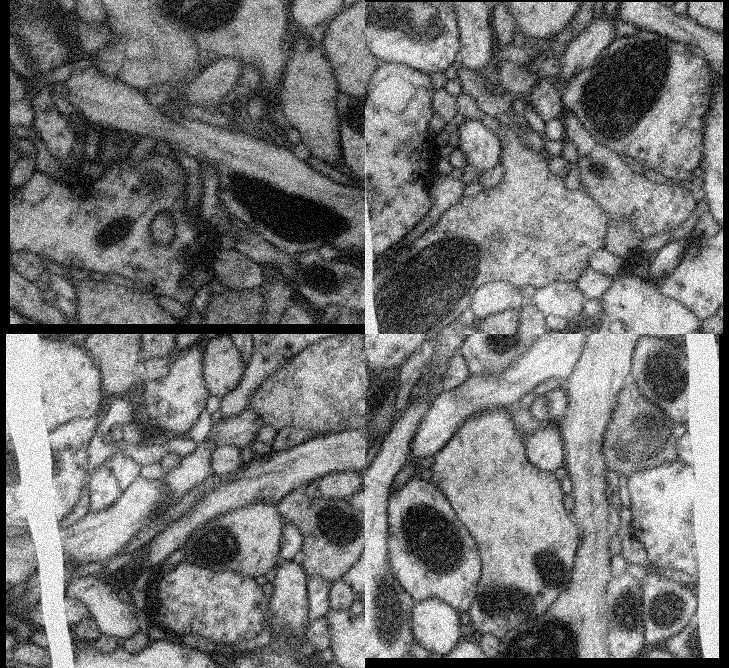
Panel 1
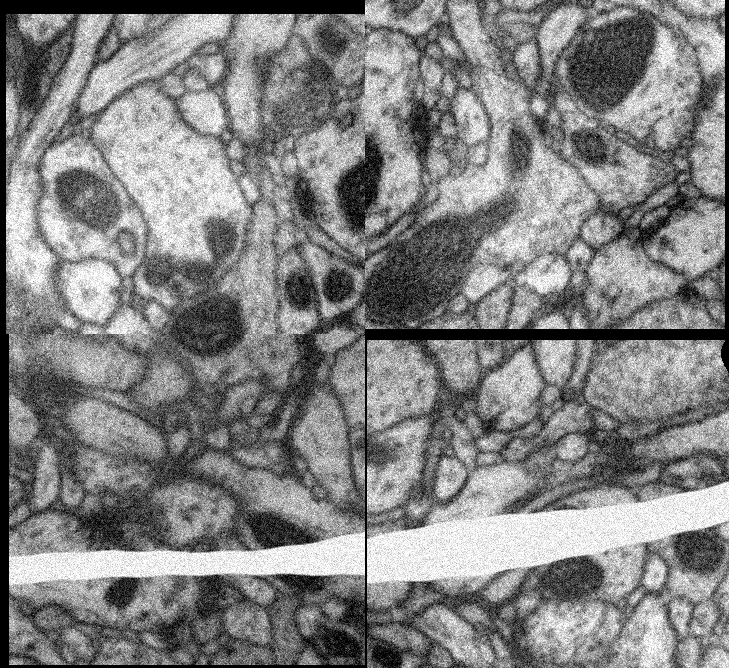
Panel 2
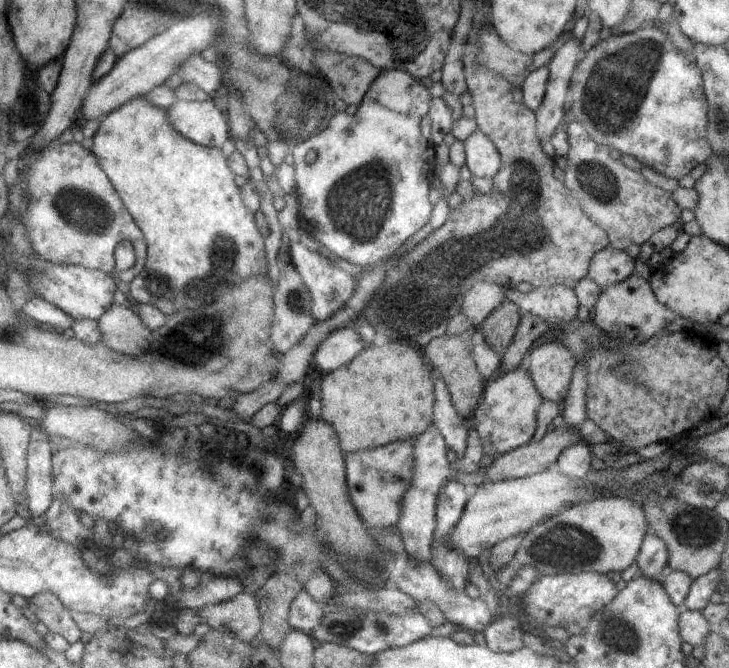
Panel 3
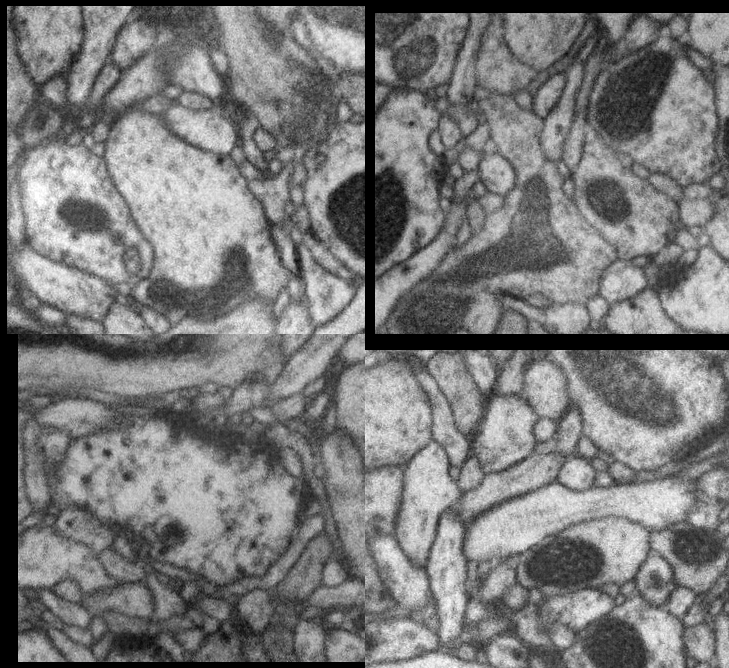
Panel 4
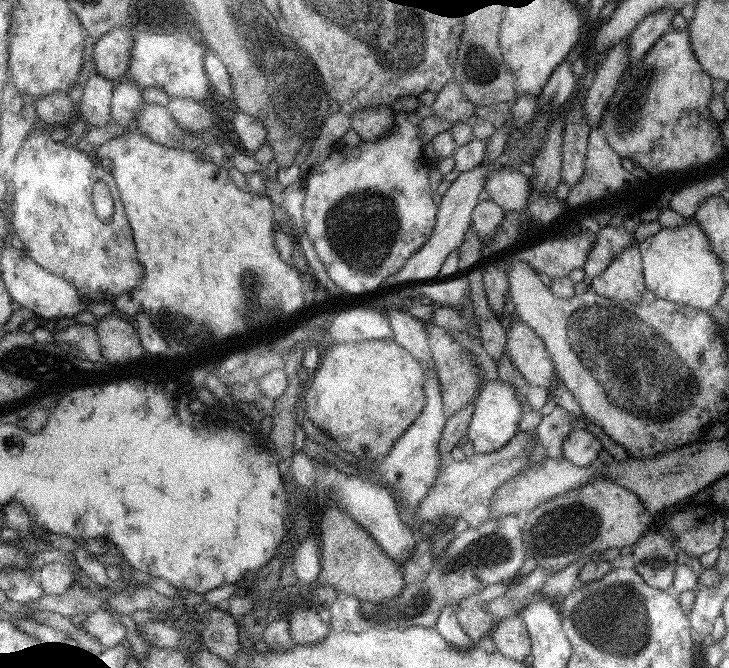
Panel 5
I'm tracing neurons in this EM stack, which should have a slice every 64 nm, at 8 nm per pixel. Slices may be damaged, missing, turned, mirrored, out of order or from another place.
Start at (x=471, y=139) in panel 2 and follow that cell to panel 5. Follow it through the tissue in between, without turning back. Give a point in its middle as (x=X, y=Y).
(x=510, y=189)

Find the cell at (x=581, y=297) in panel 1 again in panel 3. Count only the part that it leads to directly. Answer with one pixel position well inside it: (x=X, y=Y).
(x=557, y=305)

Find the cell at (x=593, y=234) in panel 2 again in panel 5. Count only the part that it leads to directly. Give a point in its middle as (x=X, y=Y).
(x=612, y=240)

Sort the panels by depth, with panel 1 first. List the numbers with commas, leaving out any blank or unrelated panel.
1, 2, 3, 4, 5

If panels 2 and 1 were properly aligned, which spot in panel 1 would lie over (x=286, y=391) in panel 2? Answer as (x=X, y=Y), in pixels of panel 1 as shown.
(x=276, y=64)

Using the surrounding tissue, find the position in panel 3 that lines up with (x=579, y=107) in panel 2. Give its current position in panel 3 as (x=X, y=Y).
(x=586, y=135)

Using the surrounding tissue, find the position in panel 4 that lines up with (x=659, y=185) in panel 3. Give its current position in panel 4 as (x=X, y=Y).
(x=669, y=197)

